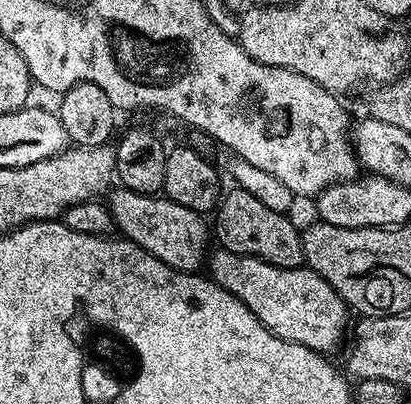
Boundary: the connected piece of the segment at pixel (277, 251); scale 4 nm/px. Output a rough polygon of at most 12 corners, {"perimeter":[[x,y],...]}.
{"perimeter":[[234,187],[215,209],[222,249],[305,264],[302,229]]}

